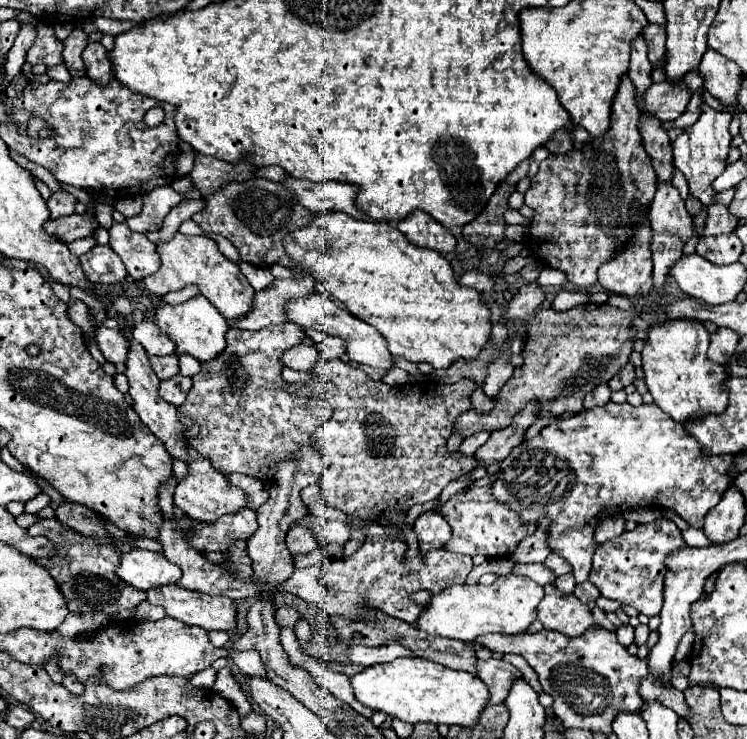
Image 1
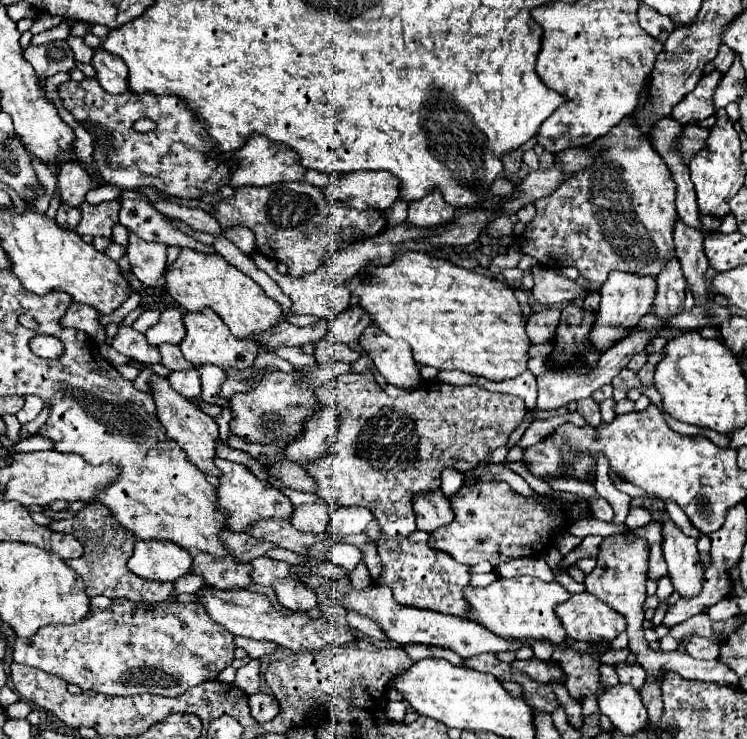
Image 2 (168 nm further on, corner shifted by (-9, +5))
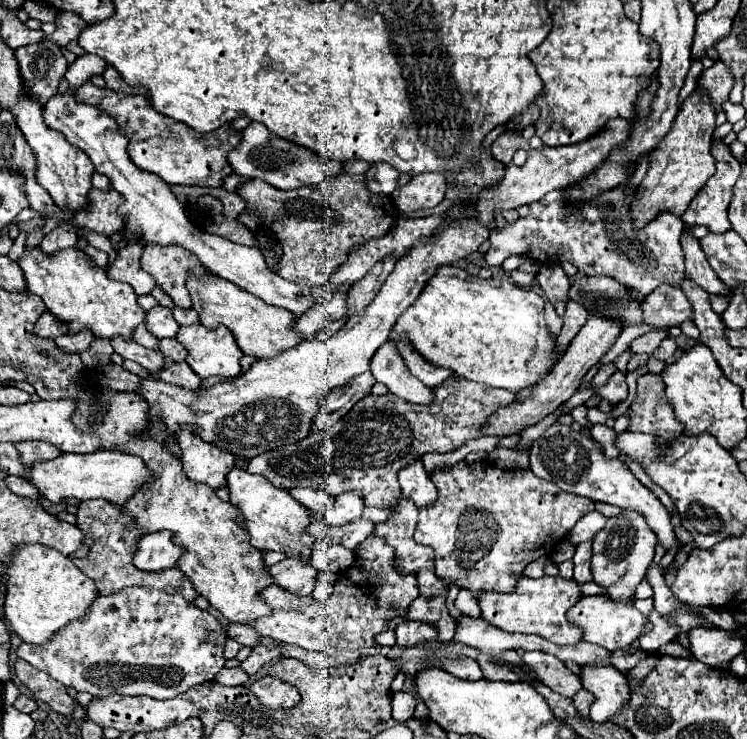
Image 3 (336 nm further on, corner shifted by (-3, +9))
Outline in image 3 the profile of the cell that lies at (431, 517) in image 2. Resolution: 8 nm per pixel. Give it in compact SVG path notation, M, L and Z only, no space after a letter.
M412 461L406 465L406 469L398 473L398 483L404 497L412 499L418 507L426 507L436 501L436 487L430 481L430 475L424 469L422 461Z

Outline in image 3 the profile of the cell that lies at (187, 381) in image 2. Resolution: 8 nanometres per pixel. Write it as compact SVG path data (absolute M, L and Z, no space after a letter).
M186 361L174 363L174 365L170 365L170 367L164 367L164 369L158 373L158 377L164 379L166 383L180 385L180 387L186 387L186 389L198 389L198 385L200 385L198 375L190 369L190 365L188 365Z

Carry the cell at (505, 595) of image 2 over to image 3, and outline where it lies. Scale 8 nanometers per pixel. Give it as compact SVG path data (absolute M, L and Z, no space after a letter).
M522 577L516 585L514 593L480 593L478 597L478 605L482 607L482 619L490 621L490 625L508 631L508 633L532 633L532 635L540 635L556 645L574 645L582 639L582 629L578 629L578 625L570 623L570 619L566 617L568 609L574 607L580 601L582 593L580 587L574 579L564 579L564 577L540 577L540 579L528 579Z

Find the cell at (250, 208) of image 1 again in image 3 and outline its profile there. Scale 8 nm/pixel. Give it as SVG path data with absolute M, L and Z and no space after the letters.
M342 173L324 181L322 185L308 185L294 191L280 191L272 185L252 179L238 189L246 199L248 209L260 213L264 229L282 243L280 275L298 285L326 285L334 267L346 263L350 249L370 241L370 237L384 237L398 219L392 197L380 197L366 189L366 175Z

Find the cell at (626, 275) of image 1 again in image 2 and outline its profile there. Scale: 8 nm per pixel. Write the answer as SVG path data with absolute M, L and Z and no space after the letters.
M614 271L608 275L608 281L602 285L600 295L602 295L602 301L600 301L600 309L596 313L596 323L590 333L590 339L598 351L606 351L616 341L626 337L624 331L628 327L638 325L640 317L644 313L648 313L648 309L652 307L652 301L656 297L656 277L636 277L634 273Z

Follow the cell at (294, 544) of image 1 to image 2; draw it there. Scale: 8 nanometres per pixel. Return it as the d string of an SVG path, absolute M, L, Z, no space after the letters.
M328 503L296 505L290 523L304 533L326 533L330 513L332 513L332 509Z

